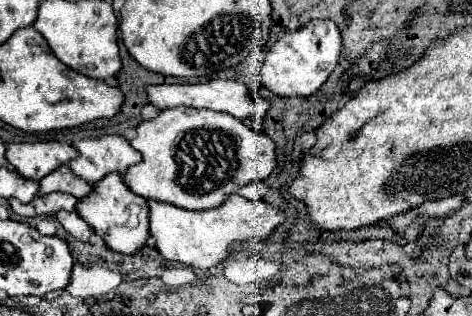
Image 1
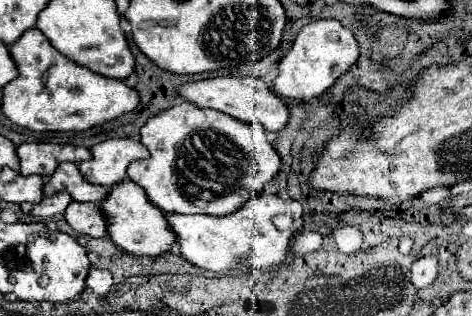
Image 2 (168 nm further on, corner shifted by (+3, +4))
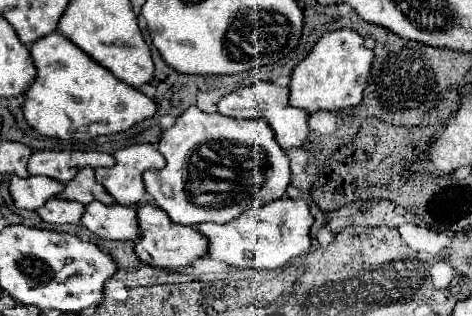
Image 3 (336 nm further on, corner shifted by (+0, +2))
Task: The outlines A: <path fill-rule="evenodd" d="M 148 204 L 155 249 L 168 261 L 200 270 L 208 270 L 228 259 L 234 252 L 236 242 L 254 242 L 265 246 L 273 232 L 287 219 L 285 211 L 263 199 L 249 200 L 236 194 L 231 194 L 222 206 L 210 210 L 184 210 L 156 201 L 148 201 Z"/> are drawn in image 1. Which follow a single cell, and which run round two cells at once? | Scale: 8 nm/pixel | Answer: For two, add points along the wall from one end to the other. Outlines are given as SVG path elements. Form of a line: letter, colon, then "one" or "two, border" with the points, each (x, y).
A: one

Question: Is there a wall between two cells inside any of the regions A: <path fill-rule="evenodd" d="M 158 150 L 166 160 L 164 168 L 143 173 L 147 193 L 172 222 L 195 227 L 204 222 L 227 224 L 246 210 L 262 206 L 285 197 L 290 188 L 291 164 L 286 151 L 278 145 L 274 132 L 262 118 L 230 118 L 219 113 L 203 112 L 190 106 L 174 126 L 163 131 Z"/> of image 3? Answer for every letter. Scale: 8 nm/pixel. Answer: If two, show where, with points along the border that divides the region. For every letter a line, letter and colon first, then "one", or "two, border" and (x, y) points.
A: one

